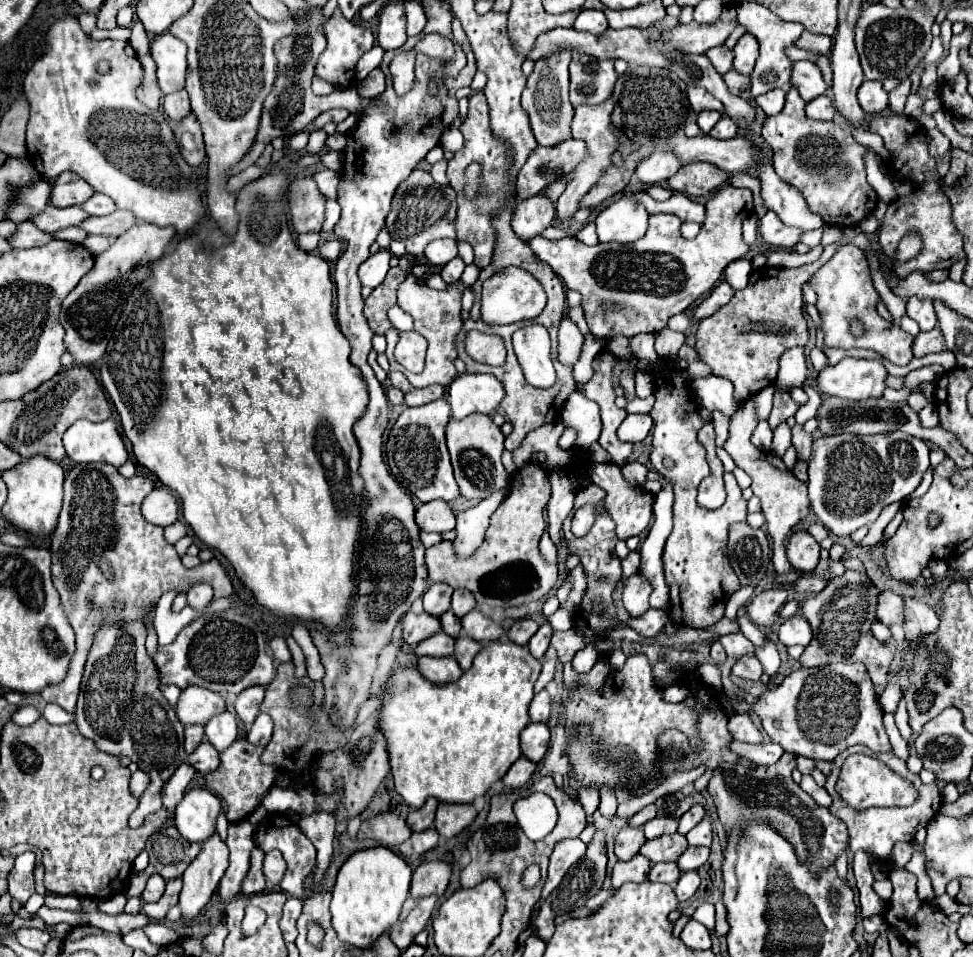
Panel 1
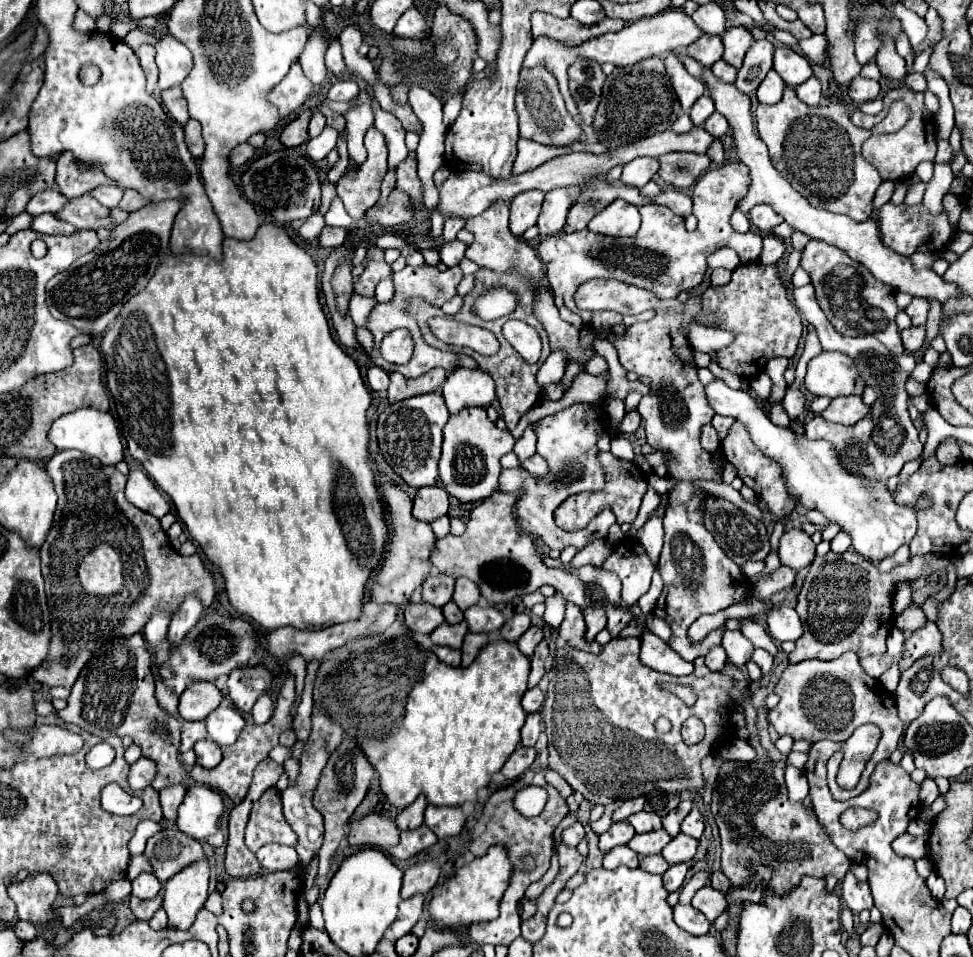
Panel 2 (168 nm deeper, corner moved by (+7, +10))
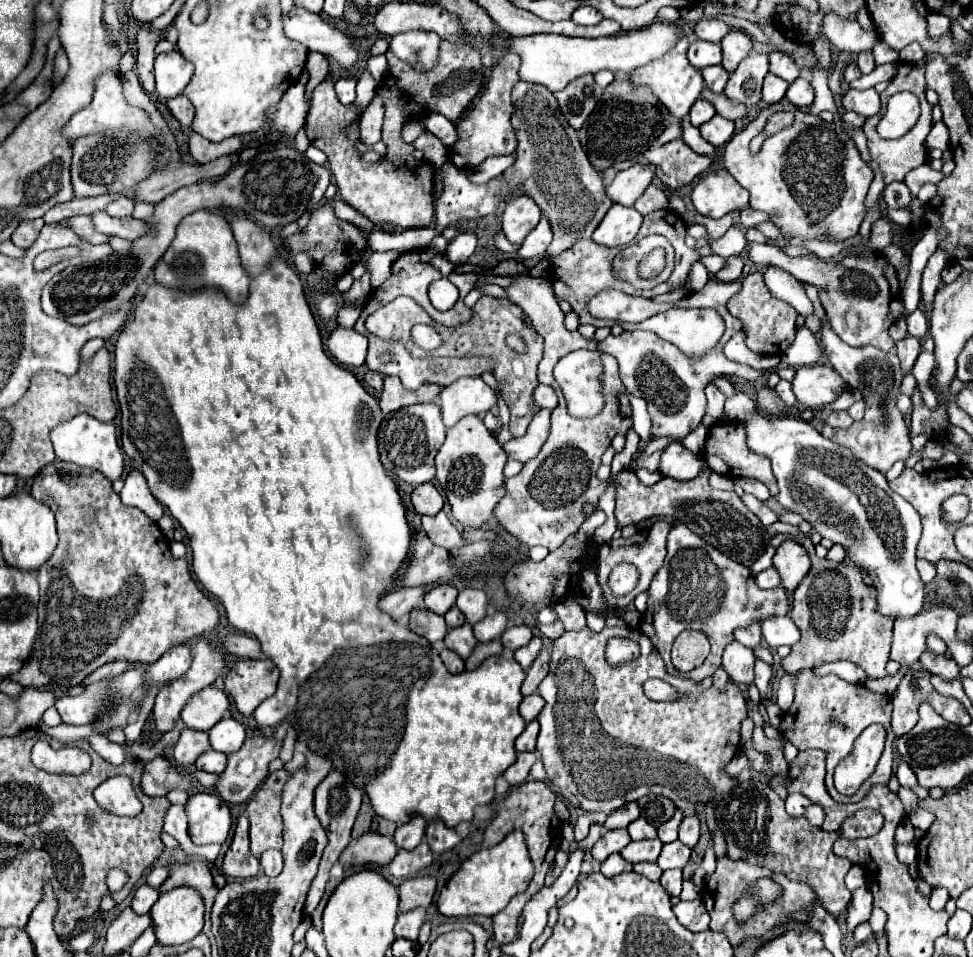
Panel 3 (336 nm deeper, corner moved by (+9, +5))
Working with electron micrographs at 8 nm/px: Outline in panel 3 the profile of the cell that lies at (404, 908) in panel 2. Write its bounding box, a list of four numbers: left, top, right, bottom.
[395,907,425,941]

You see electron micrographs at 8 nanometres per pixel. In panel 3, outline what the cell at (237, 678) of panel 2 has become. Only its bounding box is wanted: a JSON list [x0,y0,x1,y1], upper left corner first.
[225,659,279,717]

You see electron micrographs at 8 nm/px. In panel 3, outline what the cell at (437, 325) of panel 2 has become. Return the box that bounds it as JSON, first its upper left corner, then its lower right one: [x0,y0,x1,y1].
[411,325,441,351]

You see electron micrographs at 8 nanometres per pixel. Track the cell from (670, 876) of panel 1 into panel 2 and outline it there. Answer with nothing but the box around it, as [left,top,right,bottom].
[639,854,669,874]

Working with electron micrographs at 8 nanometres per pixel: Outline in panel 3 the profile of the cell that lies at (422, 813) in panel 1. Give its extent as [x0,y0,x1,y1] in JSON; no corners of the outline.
[393,815,427,851]

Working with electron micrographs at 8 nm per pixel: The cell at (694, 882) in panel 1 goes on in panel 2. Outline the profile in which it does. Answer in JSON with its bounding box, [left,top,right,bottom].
[663,864,687,892]

